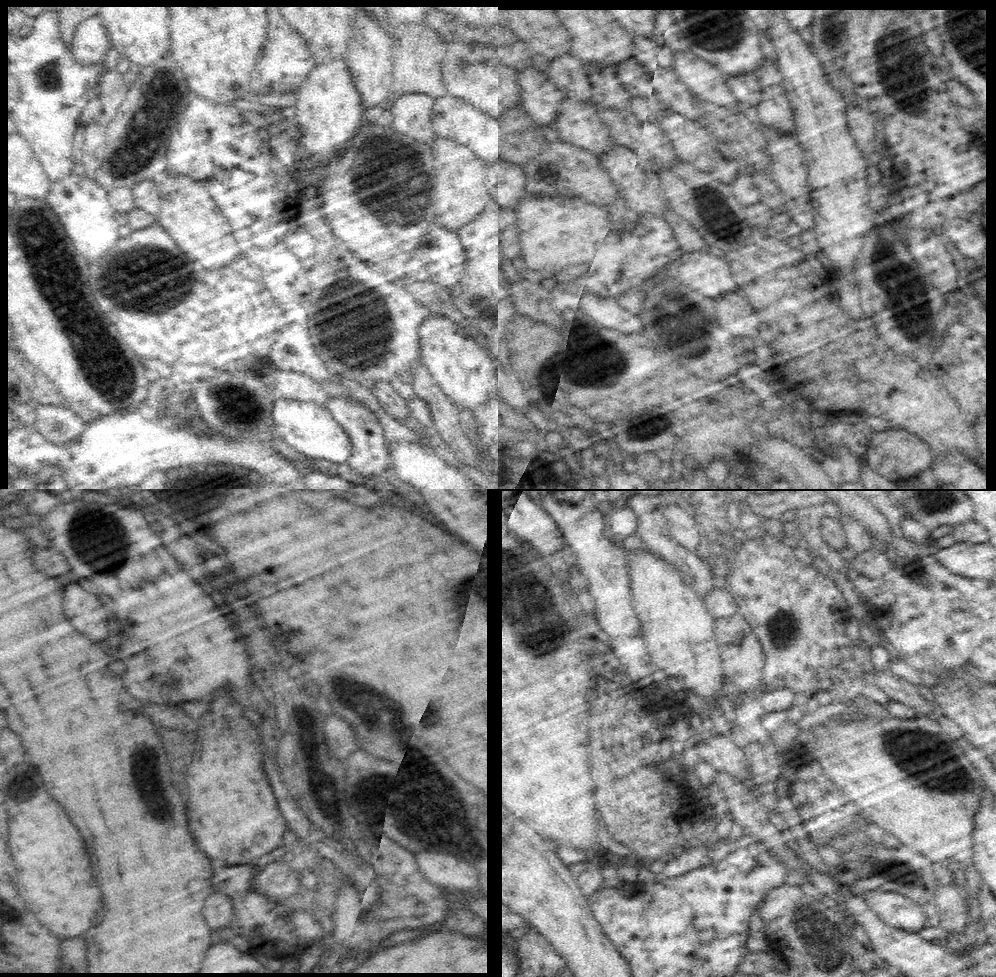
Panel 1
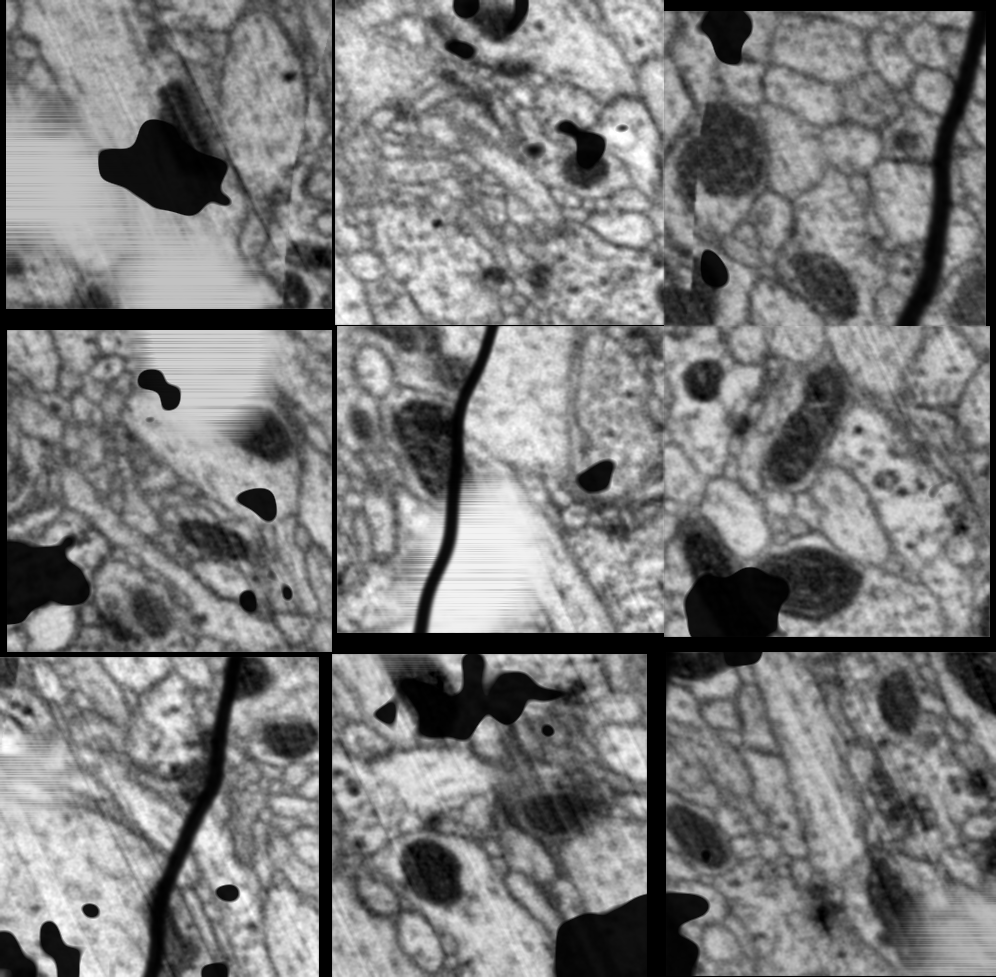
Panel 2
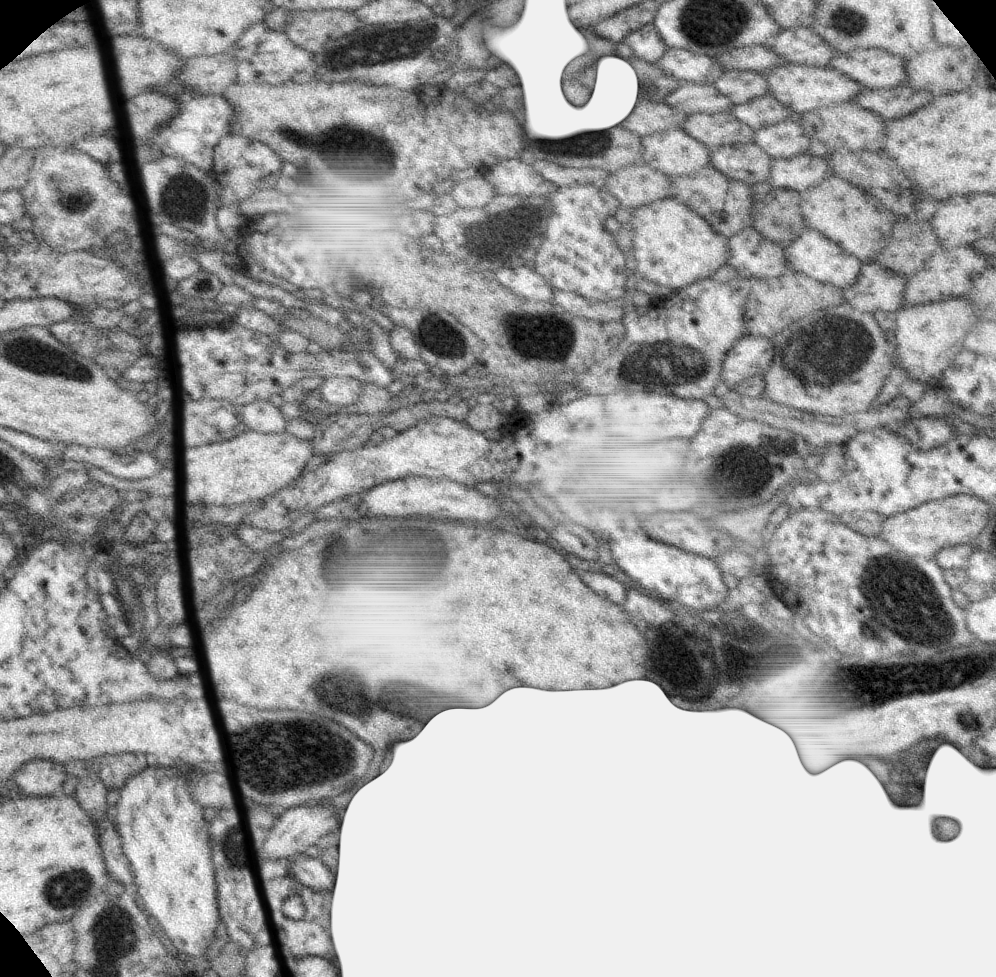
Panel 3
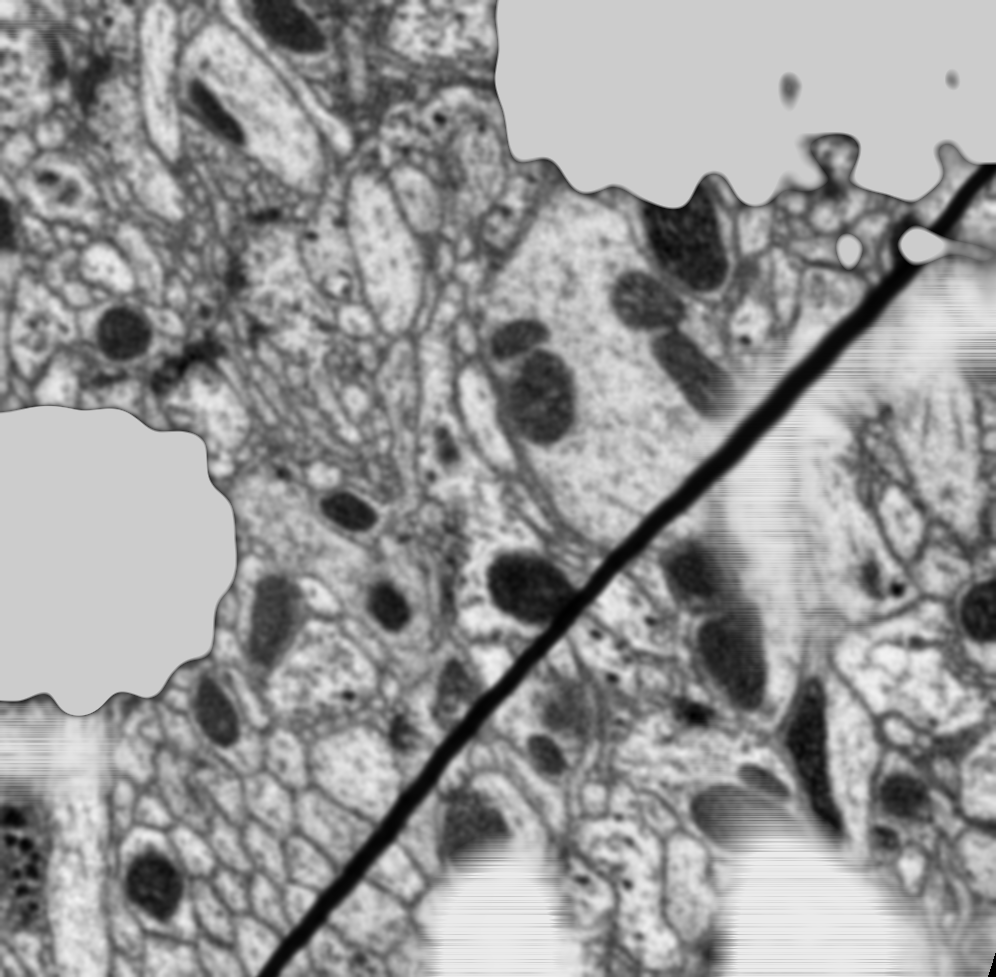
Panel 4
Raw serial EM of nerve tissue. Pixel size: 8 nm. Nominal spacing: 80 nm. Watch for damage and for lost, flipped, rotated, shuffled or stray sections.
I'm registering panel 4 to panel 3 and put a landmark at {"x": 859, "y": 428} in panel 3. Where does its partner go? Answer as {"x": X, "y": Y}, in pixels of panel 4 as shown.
{"x": 564, "y": 837}

